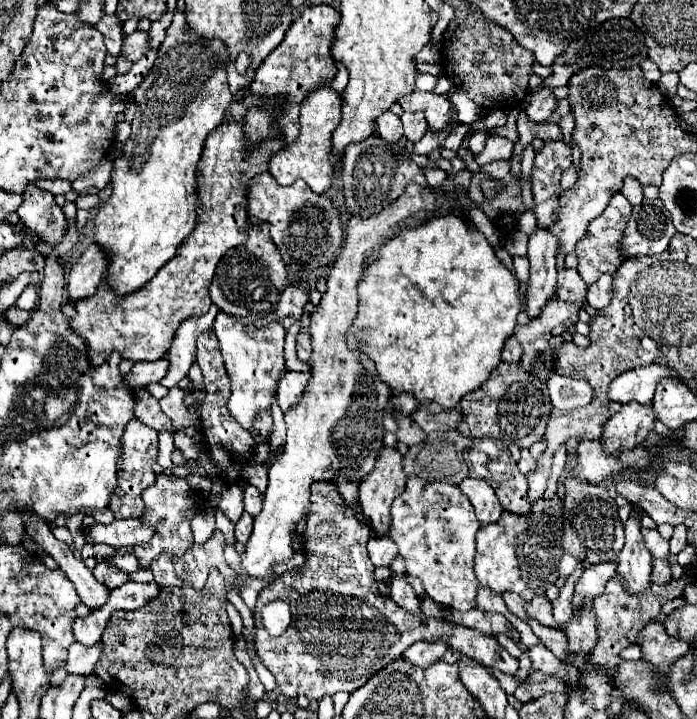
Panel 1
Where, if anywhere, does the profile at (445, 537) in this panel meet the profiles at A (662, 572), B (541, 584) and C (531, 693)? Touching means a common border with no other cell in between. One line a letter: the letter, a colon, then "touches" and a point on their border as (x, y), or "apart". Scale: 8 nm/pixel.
A: apart
B: touches (474, 555)
C: apart

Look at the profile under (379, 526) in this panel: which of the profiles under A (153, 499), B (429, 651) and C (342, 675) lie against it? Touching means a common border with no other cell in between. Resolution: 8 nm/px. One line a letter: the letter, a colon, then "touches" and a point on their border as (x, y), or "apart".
A: apart
B: apart
C: touches (365, 518)

